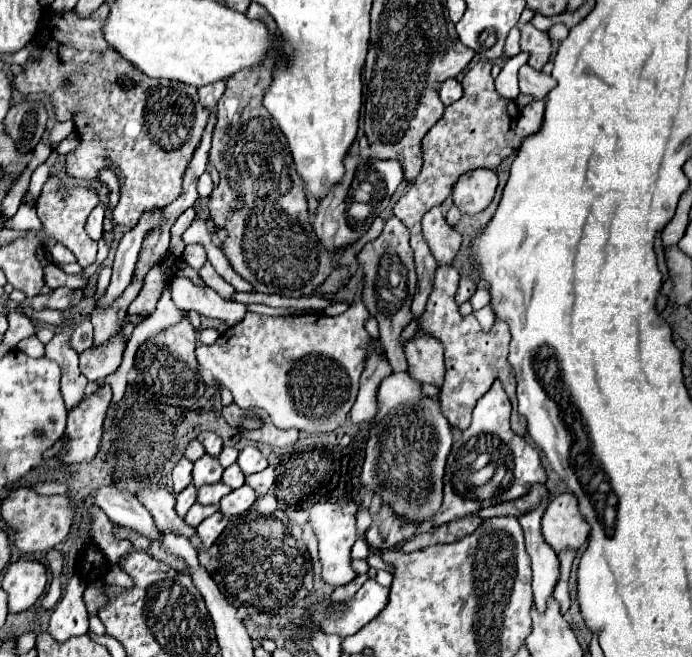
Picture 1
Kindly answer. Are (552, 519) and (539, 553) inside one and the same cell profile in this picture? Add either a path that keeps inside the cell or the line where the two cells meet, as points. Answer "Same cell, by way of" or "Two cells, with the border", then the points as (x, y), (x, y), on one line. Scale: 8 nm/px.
Two cells, with the border (549, 498), (548, 506), (543, 514), (540, 525), (545, 542), (558, 555)

